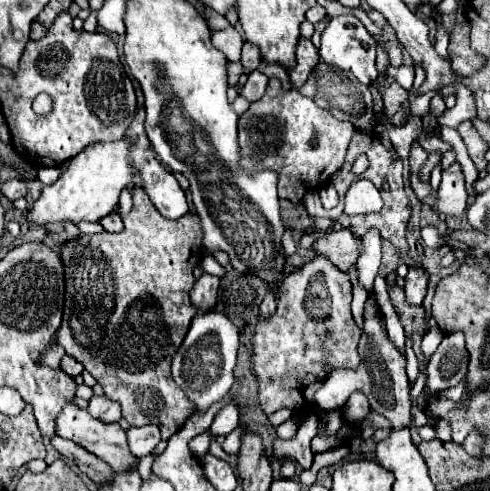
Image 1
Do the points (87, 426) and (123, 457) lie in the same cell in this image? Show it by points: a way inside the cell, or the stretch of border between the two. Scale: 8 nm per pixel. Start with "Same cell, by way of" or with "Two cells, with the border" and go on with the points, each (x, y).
Same cell, by way of (100, 430), (107, 448)

